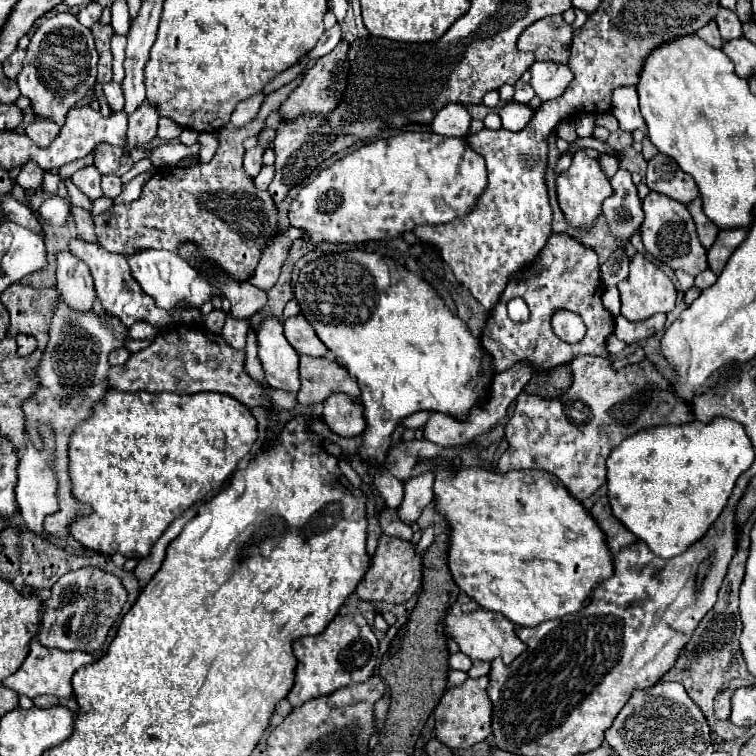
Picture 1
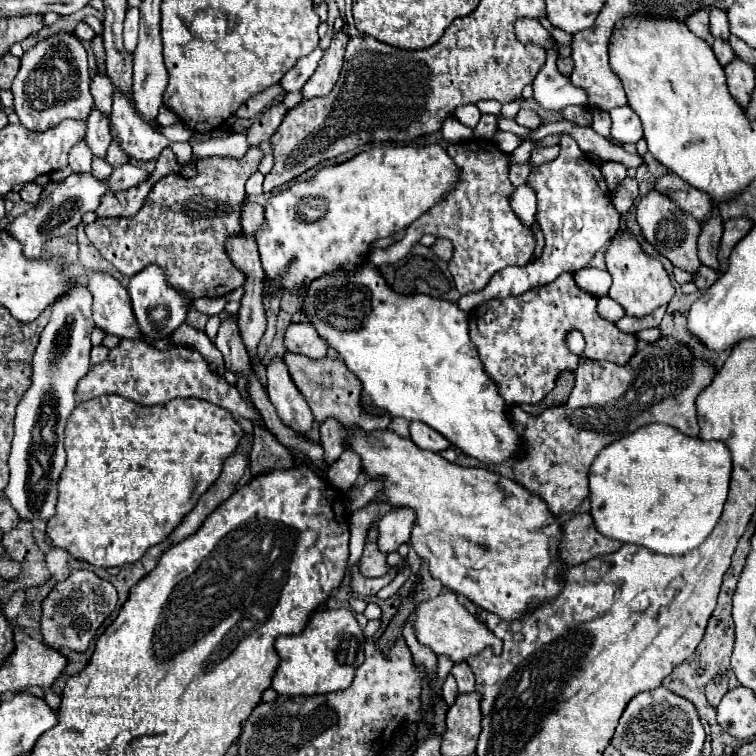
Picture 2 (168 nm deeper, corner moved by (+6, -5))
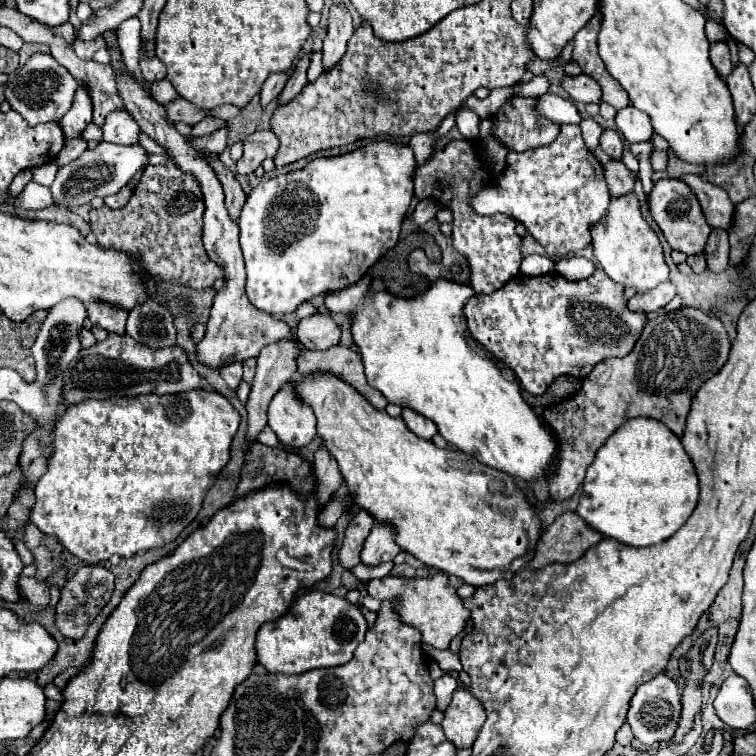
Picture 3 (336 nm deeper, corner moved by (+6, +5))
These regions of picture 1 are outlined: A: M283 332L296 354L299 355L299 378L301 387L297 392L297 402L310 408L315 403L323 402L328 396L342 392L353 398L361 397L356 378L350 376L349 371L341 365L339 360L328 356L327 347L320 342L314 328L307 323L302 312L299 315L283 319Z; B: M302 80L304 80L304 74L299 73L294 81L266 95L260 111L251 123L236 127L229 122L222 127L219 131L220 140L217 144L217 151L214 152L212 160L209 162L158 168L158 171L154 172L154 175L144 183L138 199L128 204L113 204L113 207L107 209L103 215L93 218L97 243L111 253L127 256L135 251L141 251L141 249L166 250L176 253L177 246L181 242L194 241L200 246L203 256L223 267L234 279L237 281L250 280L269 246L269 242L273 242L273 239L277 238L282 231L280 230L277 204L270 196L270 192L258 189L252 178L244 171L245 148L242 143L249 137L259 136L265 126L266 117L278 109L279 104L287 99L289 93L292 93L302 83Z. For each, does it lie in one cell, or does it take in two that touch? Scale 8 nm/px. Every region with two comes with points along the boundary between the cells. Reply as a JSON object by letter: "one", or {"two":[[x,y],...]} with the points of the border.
{"A":{"two":[[299,356],[304,354],[315,357],[327,356]]},"B":"one"}

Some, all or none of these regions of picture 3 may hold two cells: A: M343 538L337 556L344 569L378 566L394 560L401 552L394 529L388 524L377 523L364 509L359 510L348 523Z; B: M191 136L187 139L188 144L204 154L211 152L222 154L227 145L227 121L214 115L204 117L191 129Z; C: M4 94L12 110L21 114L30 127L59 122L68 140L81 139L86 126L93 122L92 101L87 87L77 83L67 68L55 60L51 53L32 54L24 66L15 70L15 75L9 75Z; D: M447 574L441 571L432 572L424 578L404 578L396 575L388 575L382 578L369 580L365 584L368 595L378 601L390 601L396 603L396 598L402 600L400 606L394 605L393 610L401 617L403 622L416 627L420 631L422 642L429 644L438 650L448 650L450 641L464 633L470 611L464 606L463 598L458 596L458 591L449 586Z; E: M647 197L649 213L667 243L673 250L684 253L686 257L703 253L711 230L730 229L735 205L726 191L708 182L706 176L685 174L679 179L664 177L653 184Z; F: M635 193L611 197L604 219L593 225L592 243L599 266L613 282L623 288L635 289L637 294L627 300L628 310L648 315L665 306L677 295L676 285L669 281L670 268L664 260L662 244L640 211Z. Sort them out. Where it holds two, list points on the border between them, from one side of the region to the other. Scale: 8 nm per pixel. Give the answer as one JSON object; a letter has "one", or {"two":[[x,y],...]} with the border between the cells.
{"A":{"two":[[376,523],[372,526],[360,550],[360,560],[363,565]]},"B":{"two":[[226,127],[222,126],[208,134],[190,136]]},"C":{"two":[[79,84],[76,87],[71,107],[60,118],[59,123]]},"D":"one","E":{"two":[[678,179],[694,194],[707,224],[712,229]]},"F":{"two":[[668,281],[661,282],[655,287],[637,294]]}}

